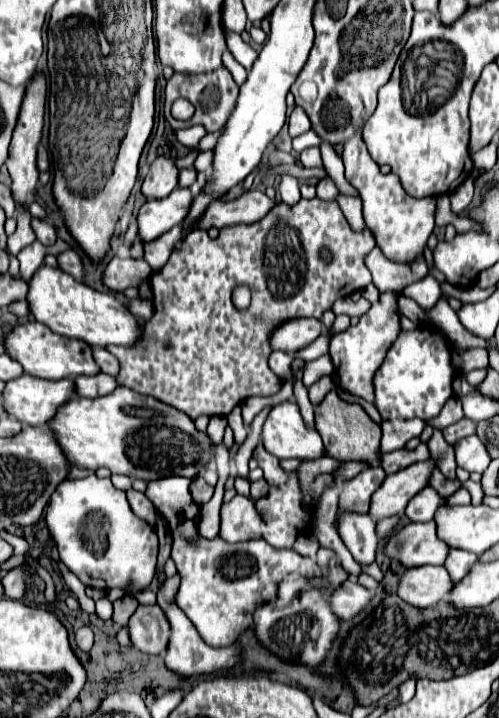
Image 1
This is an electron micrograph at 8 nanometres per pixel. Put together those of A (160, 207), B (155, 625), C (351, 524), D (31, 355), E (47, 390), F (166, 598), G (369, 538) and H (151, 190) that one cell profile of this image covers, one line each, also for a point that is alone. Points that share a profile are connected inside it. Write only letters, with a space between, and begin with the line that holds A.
A
B
C G
D
E
F
H

